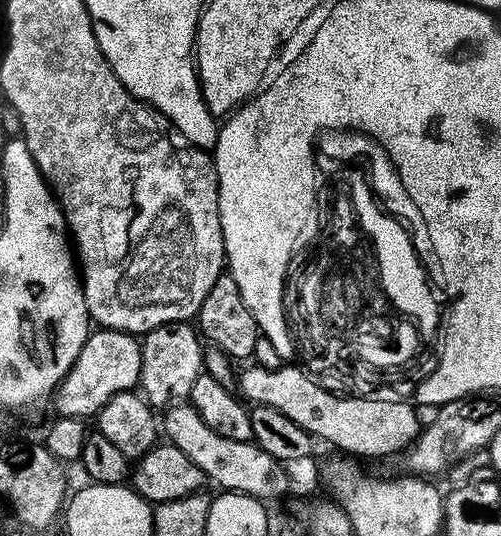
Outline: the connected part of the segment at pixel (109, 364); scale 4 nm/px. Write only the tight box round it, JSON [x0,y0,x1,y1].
[51,329,141,419]

